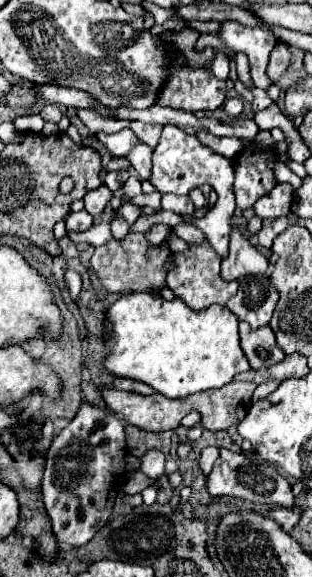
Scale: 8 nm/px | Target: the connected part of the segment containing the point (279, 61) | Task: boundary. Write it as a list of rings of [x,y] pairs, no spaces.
[[[278,43],[270,55],[270,65],[268,65],[268,77],[272,81],[278,81],[282,77],[282,73],[288,69],[290,63],[290,53],[288,47],[284,43]]]

